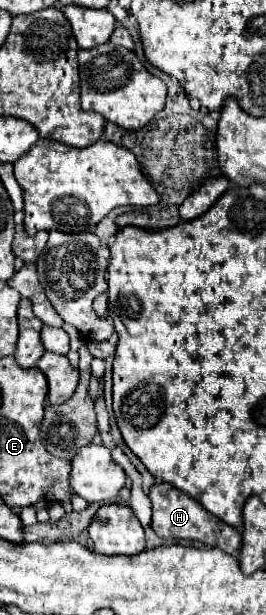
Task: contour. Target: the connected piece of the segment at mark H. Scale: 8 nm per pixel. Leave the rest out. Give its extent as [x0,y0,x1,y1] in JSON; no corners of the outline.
[149,482,241,556]

